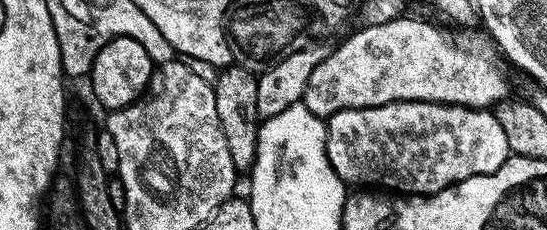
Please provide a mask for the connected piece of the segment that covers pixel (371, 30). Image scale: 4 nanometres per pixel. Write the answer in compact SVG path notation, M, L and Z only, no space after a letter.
M403 16L388 24L362 26L351 38L344 39L338 47L335 45L328 57L312 68L312 76L308 76L306 107L318 118L329 120L341 110L383 106L389 102L444 102L447 106L471 106L480 110L493 108L511 97L510 82L502 71L503 63L493 49L481 50L466 42L449 42L432 23L410 17Z

